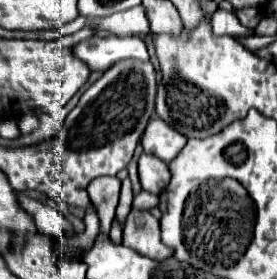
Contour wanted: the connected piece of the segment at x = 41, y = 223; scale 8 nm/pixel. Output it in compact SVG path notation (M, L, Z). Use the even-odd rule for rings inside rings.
M19 193L19 201L21 201L21 207L35 217L35 225L39 233L45 233L51 237L61 237L61 235L71 233L71 223L57 209L47 207L41 201L29 199L21 193Z

